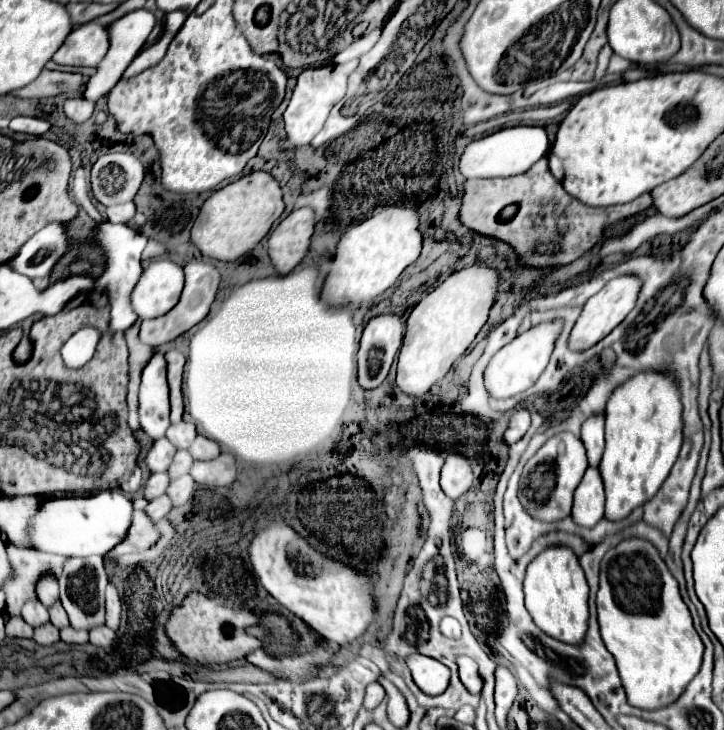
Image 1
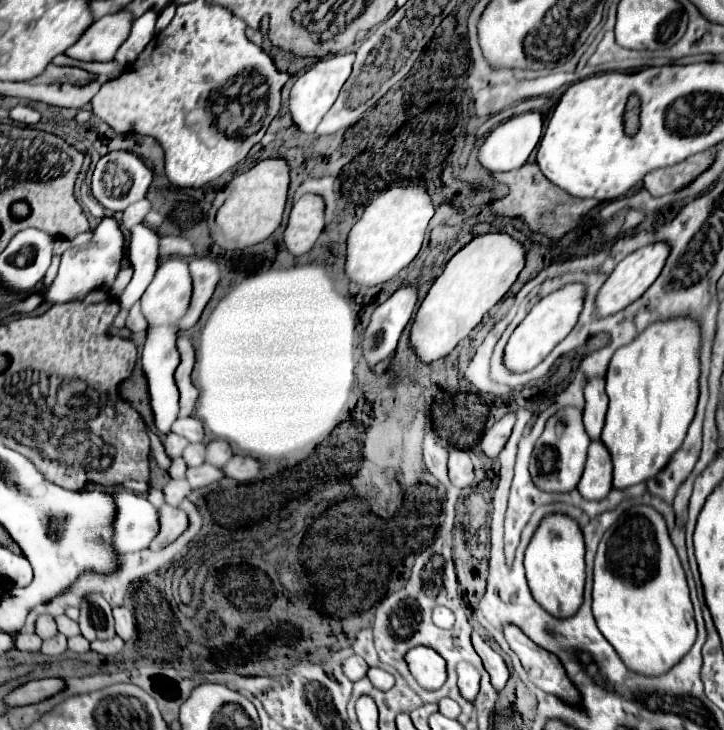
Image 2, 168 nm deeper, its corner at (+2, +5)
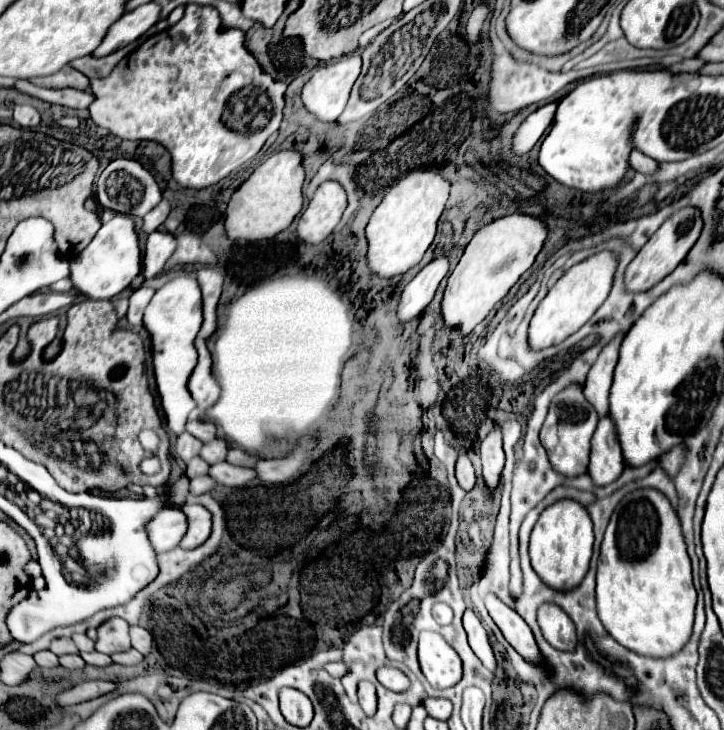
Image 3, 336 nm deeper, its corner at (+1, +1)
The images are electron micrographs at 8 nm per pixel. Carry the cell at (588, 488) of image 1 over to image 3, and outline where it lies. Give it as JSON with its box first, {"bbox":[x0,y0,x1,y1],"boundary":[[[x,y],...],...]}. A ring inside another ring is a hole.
{"bbox":[588,416,624,486],"boundary":[[[604,416],[592,436],[592,452],[588,472],[596,486],[606,486],[614,482],[624,470],[624,456],[618,442],[618,432],[614,420]]]}

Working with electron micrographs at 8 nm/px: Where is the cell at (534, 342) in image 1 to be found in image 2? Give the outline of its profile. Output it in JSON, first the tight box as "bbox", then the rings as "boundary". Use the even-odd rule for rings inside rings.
{"bbox":[503,284,583,374],"boundary":[[[569,284],[557,292],[541,298],[533,306],[533,310],[525,316],[525,320],[513,330],[513,334],[505,346],[505,352],[503,352],[503,366],[513,374],[533,370],[573,330],[581,308],[583,308],[583,286],[581,284]]]}

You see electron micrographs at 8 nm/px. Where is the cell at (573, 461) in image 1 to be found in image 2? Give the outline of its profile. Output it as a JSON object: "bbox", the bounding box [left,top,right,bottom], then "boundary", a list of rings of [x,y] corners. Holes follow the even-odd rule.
{"bbox":[529,408,591,492],"boundary":[[[565,408],[551,416],[535,444],[529,462],[529,474],[533,478],[533,484],[543,492],[571,492],[579,484],[579,478],[583,474],[589,442],[591,440],[589,436],[585,436],[579,408]]]}

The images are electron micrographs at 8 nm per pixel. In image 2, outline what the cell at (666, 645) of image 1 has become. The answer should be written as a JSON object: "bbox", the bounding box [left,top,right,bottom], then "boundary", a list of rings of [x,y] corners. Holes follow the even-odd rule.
{"bbox":[593,506,697,676],"boundary":[[[633,506],[617,524],[613,524],[599,542],[595,556],[595,584],[593,584],[593,616],[597,628],[615,648],[623,664],[641,676],[663,676],[691,650],[697,638],[693,620],[693,606],[685,572],[679,556],[669,540],[665,520],[649,506]]]}

